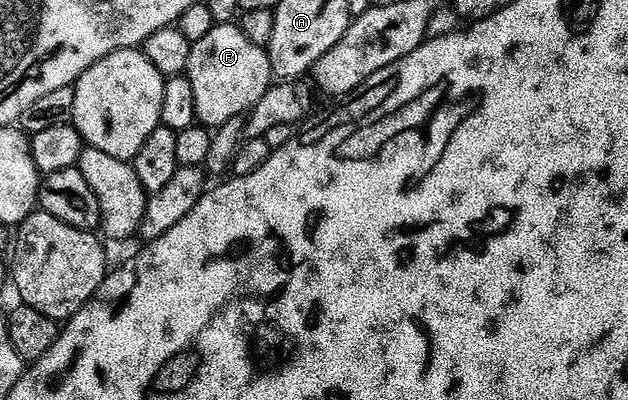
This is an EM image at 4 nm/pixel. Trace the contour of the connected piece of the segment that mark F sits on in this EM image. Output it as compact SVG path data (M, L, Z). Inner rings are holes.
M214 23L211 34L195 42L191 50L188 78L195 90L195 110L198 121L210 130L216 130L231 118L253 111L260 99L275 84L273 67L266 49L260 48L236 23Z

